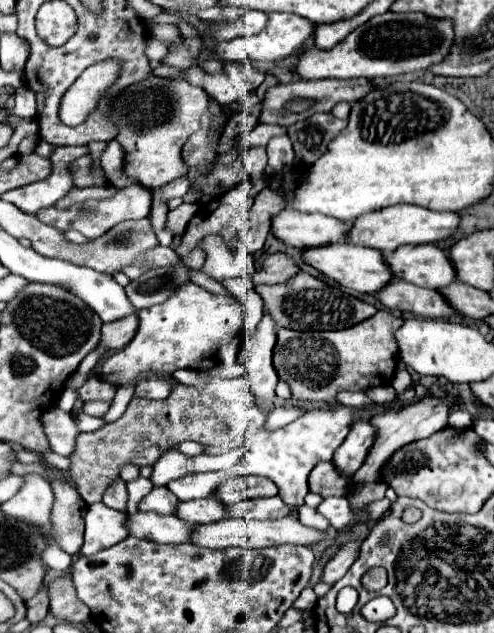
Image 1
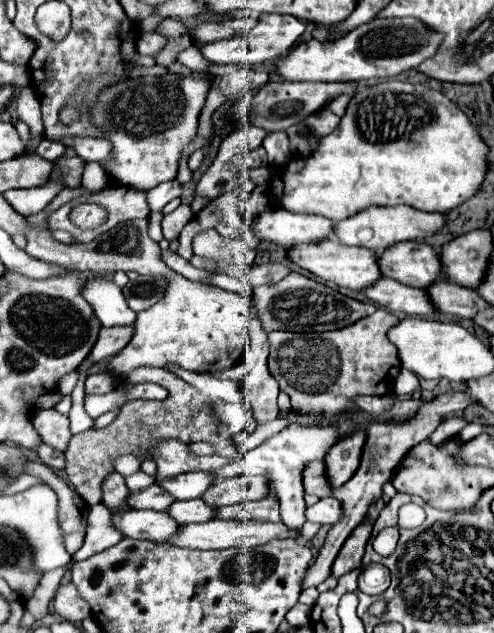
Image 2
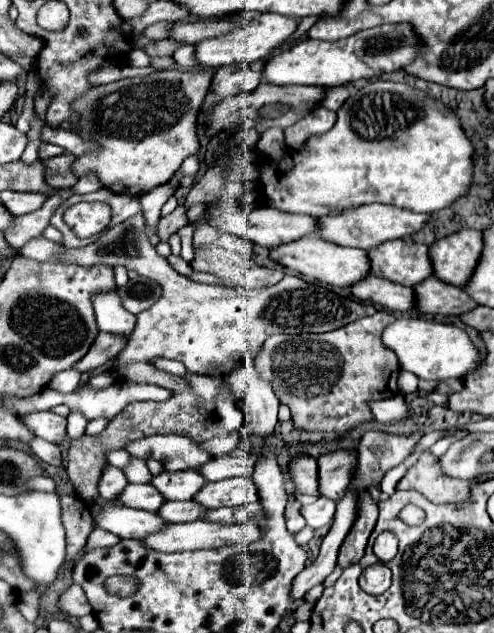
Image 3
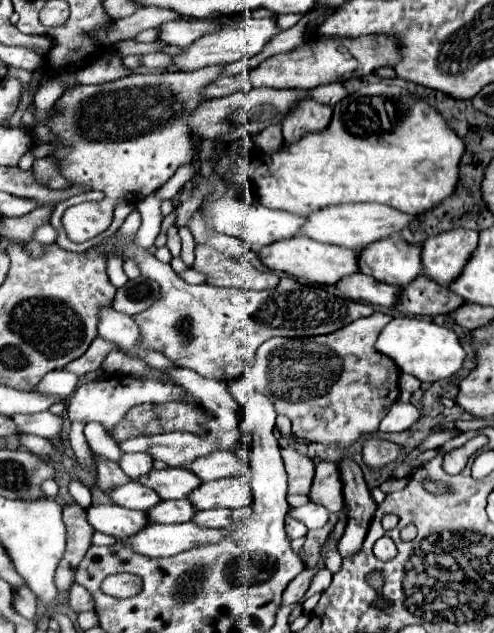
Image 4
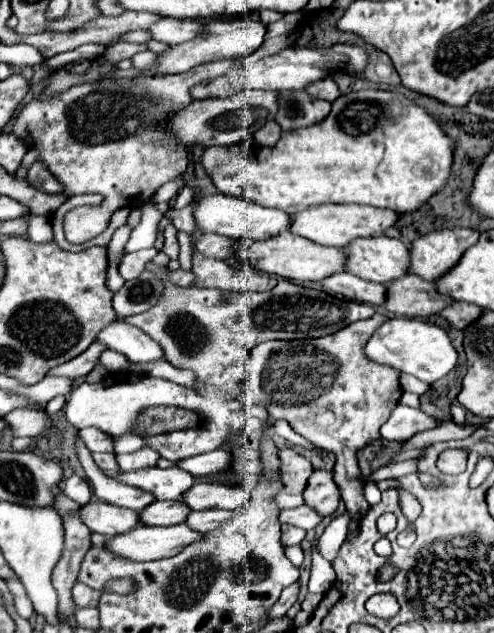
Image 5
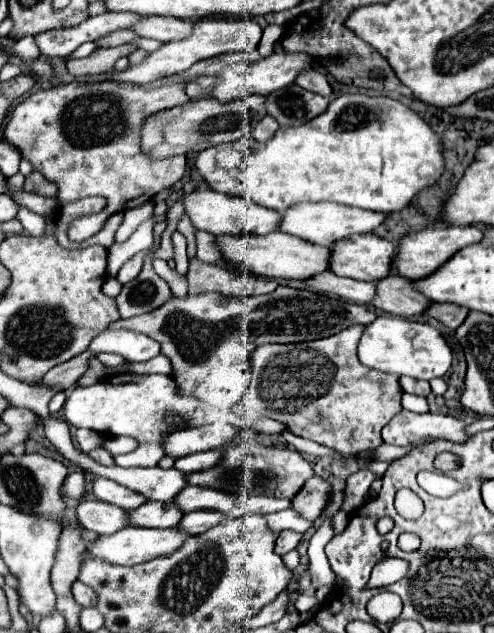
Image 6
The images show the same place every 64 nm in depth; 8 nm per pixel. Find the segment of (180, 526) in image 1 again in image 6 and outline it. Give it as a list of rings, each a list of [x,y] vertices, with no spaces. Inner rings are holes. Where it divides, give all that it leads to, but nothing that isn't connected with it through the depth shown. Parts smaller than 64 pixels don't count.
[[[82,500],[78,506],[78,522],[100,536],[114,534],[130,526],[130,516],[126,510],[100,502],[100,500]]]

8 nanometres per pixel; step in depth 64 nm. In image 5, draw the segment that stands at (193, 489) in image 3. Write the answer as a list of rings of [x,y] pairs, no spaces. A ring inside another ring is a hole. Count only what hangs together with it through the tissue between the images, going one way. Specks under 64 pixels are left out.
[[[178,466],[172,468],[146,468],[142,472],[122,472],[120,482],[152,492],[156,500],[178,500],[188,488],[194,486],[196,478]]]

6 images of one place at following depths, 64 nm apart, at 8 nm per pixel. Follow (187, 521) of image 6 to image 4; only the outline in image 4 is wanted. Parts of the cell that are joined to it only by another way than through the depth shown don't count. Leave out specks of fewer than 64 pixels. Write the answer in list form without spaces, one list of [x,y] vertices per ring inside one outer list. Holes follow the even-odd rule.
[[[200,510],[196,512],[194,522],[204,528],[228,528],[234,524],[234,510]]]

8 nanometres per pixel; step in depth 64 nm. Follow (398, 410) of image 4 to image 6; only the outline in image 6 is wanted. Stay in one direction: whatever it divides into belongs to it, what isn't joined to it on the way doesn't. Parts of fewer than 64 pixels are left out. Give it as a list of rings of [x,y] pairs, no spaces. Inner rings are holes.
[[[402,408],[382,428],[382,438],[386,444],[396,444],[396,446],[406,446],[424,436],[462,442],[462,440],[468,440],[468,436],[464,434],[464,428],[466,428],[466,422],[460,418],[432,414],[432,412],[416,414],[416,412]]]

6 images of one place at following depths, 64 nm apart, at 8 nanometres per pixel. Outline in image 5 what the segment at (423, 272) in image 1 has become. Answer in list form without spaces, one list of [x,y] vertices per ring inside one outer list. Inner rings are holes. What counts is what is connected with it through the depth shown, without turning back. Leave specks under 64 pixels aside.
[[[378,236],[372,240],[352,240],[348,244],[348,272],[380,282],[390,284],[410,270],[410,248],[388,236]]]

